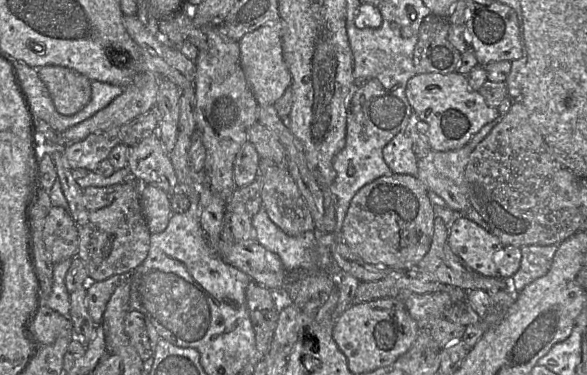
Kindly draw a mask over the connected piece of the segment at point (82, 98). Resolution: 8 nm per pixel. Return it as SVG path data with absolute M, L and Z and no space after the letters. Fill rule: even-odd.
M47 65L38 68L38 74L50 92L56 110L64 116L75 115L91 100L92 81L73 69Z

